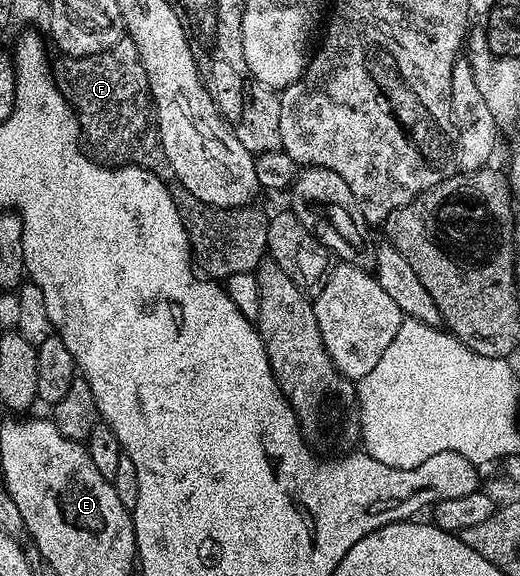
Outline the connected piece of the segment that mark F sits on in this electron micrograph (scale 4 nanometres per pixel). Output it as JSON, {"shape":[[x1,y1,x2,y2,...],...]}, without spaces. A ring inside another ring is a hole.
{"shape":[[124,39,97,55,59,55,56,58,53,61,55,81,63,96,71,102,75,118,79,120,82,140,89,149,91,144,90,152,96,158,115,167,128,163,142,165,144,169,152,169,166,183,187,232,194,268,211,279,254,273,268,256,268,214,251,205,241,205,236,209,206,205,181,187,177,175,173,175,173,167,169,167,169,159,165,159,163,146,152,132,153,102,149,79,145,67,139,62,137,47,129,39],[150,129,151,133,147,133]]}

